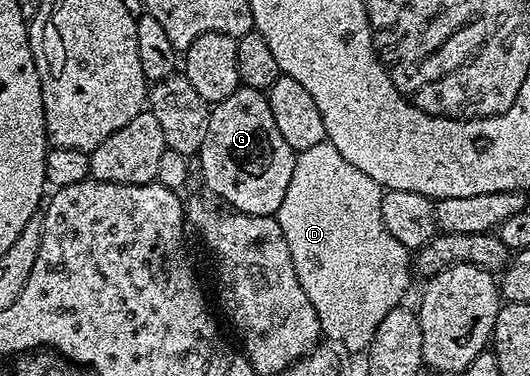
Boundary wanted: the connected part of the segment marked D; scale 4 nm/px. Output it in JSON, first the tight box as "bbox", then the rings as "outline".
{"bbox":[275,142,410,353],"outline":[[[325,142],[296,152],[294,174],[290,174],[286,198],[282,198],[282,206],[275,214],[282,226],[286,246],[290,246],[298,286],[306,290],[306,298],[310,298],[310,306],[314,306],[314,314],[318,314],[321,333],[348,352],[363,353],[367,349],[379,323],[403,301],[400,299],[408,288],[410,252],[383,224],[383,198],[380,184],[374,182],[370,174],[362,174],[358,166],[350,166],[334,145]]]}

